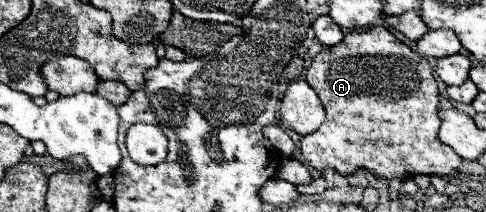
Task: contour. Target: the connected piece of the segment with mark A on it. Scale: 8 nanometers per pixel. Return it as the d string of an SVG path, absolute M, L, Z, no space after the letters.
M373 26L369 30L347 32L345 38L329 48L329 58L323 60L323 54L317 54L307 70L305 80L317 92L327 112L325 122L313 134L303 136L301 152L305 162L315 168L317 178L313 186L301 186L301 194L321 194L325 192L325 170L333 168L341 176L349 176L359 168L373 172L383 178L411 178L417 174L437 174L437 176L455 176L463 158L443 144L437 136L439 120L439 88L427 58L413 52L405 42L395 38L385 26Z

